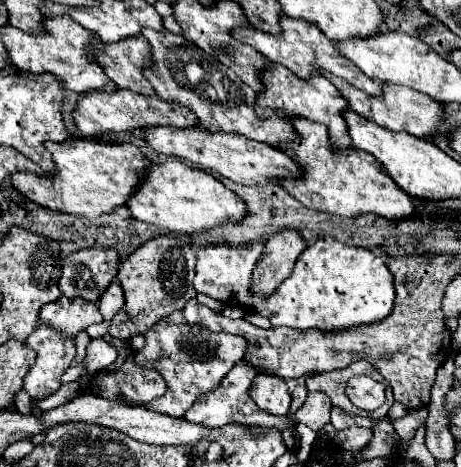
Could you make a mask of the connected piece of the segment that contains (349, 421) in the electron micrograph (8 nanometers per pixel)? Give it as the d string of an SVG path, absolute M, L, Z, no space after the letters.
M333 409L331 411L331 425L337 427L337 431L345 429L345 427L351 427L351 425L361 425L361 427L373 427L375 421L369 421L365 417L349 417L347 413L341 413L339 409Z

